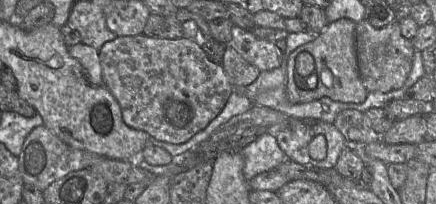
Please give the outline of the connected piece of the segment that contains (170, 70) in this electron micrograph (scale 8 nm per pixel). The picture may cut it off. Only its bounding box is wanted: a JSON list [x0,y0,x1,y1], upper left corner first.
[99,34,234,144]

